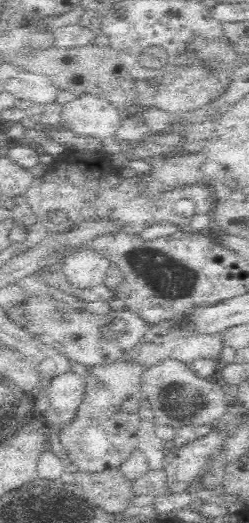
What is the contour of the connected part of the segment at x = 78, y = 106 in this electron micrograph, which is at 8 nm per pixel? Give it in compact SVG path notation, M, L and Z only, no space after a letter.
M92 95L64 104L62 112L65 121L63 127L68 128L75 136L90 136L98 141L112 138L118 127L125 123L114 105Z

